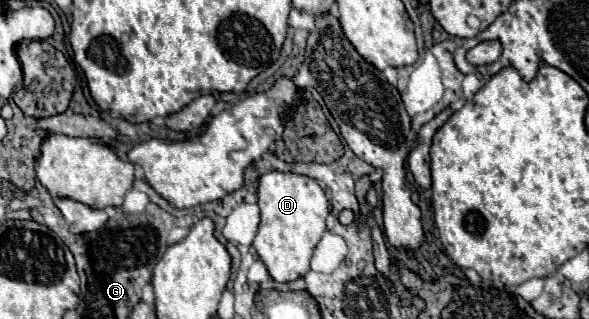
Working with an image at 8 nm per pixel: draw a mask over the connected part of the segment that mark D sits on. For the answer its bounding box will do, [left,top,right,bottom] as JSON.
[254,171,330,283]

